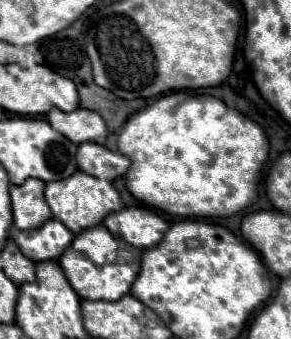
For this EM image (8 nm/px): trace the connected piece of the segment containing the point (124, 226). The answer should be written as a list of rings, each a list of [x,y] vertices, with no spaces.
[[[144,206],[122,208],[104,218],[104,226],[120,240],[144,250],[152,248],[162,240],[168,230],[168,222],[154,210]]]

